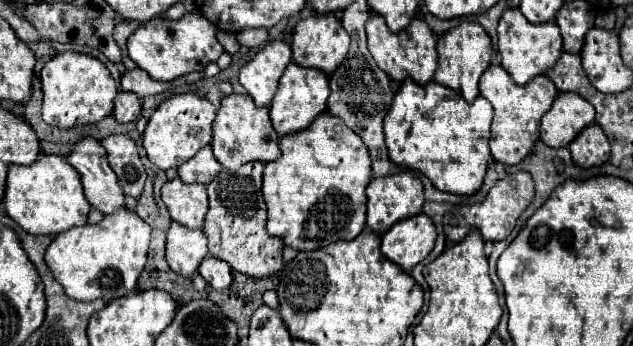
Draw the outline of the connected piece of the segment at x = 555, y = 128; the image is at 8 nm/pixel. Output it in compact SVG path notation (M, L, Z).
M558 93L540 121L540 139L550 147L566 147L592 121L592 103L576 93Z

